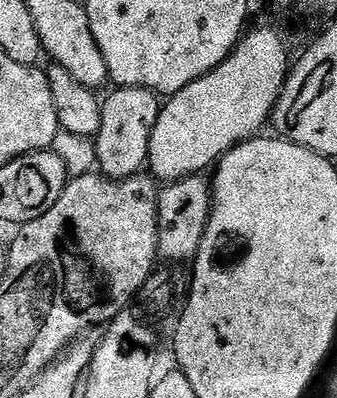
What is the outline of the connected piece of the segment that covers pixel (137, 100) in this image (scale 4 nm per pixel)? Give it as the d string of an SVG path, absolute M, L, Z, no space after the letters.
M116 87L102 101L101 126L93 137L95 163L102 175L110 180L124 180L140 175L148 167L147 155L153 126L157 126L161 100L158 95L144 88Z

